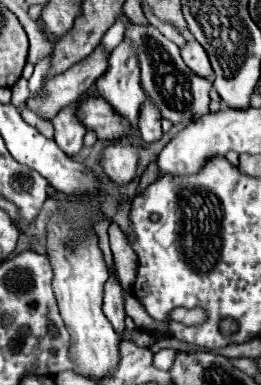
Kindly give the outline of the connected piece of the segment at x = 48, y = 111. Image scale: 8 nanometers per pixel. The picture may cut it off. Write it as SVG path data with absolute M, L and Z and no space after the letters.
M100 44L88 58L74 64L66 72L54 76L46 84L48 94L44 98L30 96L28 98L30 110L46 120L52 120L60 108L78 100L78 96L84 94L106 72L106 68L108 68L108 52Z

